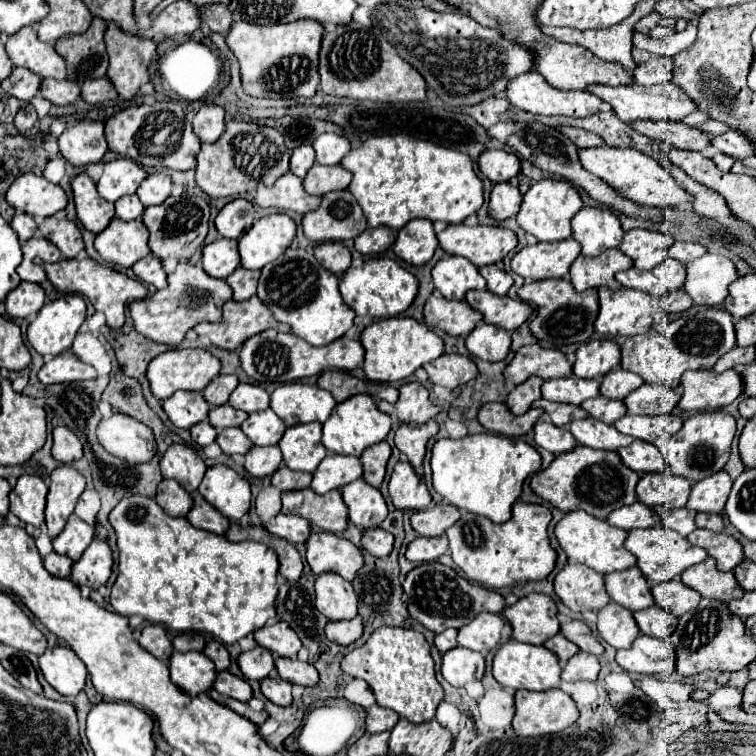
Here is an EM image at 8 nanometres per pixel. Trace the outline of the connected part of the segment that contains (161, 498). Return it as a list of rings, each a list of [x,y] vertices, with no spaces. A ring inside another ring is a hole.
[[[162,480],[156,494],[158,506],[170,516],[186,516],[192,508],[192,496],[176,484],[176,480]]]

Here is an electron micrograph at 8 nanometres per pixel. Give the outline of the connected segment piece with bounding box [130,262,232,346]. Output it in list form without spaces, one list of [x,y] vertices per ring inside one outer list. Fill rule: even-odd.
[[[180,262],[176,270],[168,274],[168,286],[164,290],[158,290],[154,296],[130,304],[130,316],[134,320],[134,330],[144,338],[166,346],[178,346],[184,340],[186,332],[196,324],[220,322],[222,306],[230,298],[232,288],[226,280],[210,278],[200,266]]]

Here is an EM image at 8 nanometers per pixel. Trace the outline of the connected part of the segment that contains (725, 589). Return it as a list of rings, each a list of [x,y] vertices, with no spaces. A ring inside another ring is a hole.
[[[706,558],[704,562],[684,570],[682,582],[700,592],[704,598],[716,598],[720,602],[730,602],[744,596],[744,590],[736,582],[734,572],[720,572],[714,558]]]

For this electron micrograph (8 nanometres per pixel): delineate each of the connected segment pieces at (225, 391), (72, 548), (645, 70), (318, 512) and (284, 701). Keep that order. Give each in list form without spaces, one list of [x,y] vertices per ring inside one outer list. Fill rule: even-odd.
[[[216,376],[204,390],[204,398],[210,406],[222,406],[228,402],[232,390],[238,386],[238,378],[236,376]]]
[[[72,514],[66,522],[66,528],[54,538],[52,544],[58,554],[64,554],[76,562],[92,542],[92,538],[94,538],[94,528],[88,526],[84,520],[80,520],[76,514]]]
[[[652,56],[644,64],[634,68],[634,80],[662,80],[670,82],[672,78],[672,58]]]
[[[312,488],[282,494],[282,512],[298,514],[312,526],[340,534],[348,526],[348,508],[338,490],[316,494]]]
[[[268,676],[260,684],[262,684],[262,694],[276,706],[292,704],[292,684],[288,684],[280,676]]]

